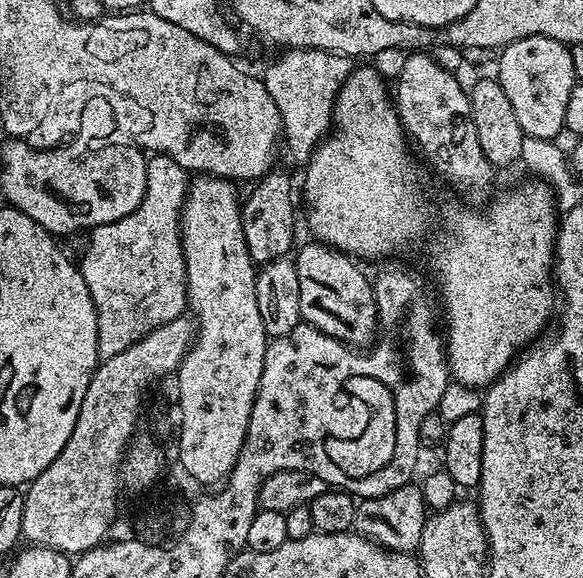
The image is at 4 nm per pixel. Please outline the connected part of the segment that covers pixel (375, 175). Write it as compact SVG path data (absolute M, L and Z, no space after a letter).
M370 66L354 68L335 100L332 129L304 166L306 183L302 194L306 197L306 222L317 241L358 260L386 258L396 253L398 246L430 233L434 239L426 262L444 307L444 341L450 373L455 383L485 388L512 365L550 322L554 298L556 302L554 248L560 229L554 191L546 182L532 180L519 190L500 195L487 210L469 210L458 202L446 202L437 210L421 182L419 159L414 159L409 149L408 135L398 118L395 99L391 91L390 94L386 91L385 80Z

